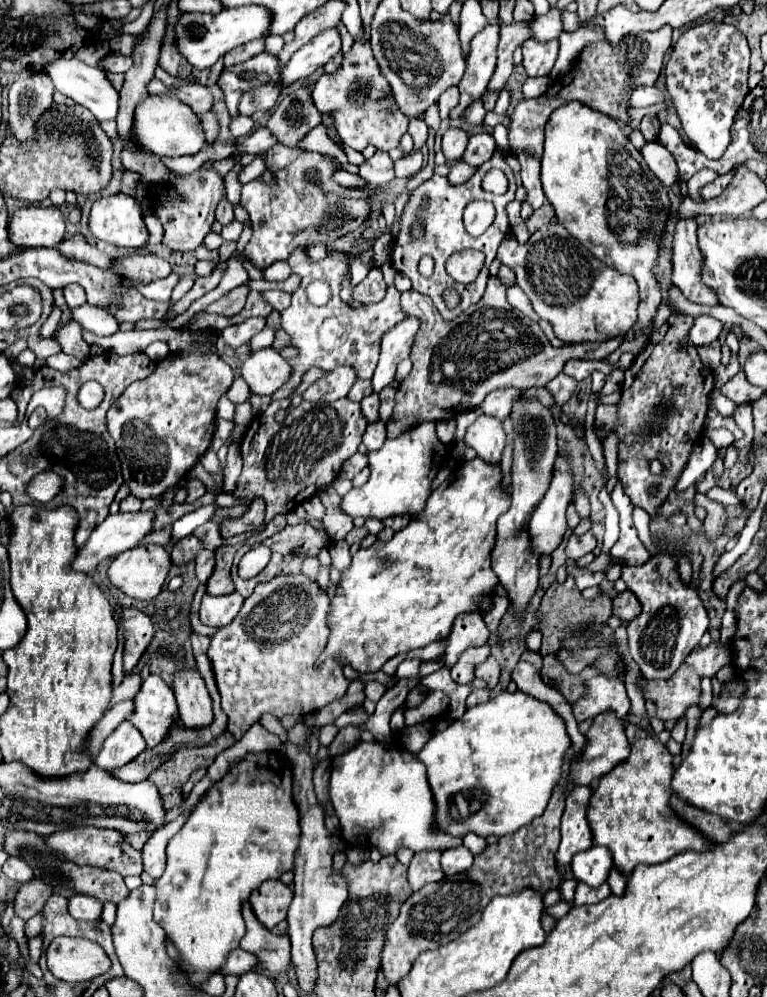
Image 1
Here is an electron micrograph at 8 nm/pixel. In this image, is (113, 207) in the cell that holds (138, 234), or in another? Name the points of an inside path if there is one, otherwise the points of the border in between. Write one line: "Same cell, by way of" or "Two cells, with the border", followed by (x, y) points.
Same cell, by way of (128, 221)

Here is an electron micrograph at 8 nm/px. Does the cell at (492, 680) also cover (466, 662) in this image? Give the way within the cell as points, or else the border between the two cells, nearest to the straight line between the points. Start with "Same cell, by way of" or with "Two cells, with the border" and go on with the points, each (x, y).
Two cells, with the border (475, 677), (473, 671), (474, 666), (476, 664), (485, 662), (491, 655)

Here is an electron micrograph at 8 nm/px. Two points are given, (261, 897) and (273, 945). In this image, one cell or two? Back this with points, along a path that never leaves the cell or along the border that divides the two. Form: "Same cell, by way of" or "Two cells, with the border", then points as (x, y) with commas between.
Two cells, with the border (249, 899), (254, 914), (256, 915), (256, 918), (258, 918), (258, 920), (264, 926), (266, 926), (266, 928), (268, 928), (268, 930), (271, 930)

